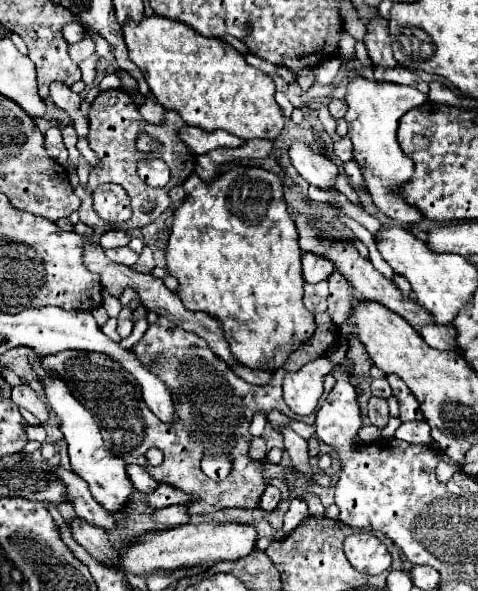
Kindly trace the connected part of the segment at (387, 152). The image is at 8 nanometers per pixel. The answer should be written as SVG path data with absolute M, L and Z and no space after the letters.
M345 66L345 70L349 74L347 96L345 96L345 102L349 106L349 110L345 114L345 122L349 126L347 136L353 142L355 160L363 172L365 186L369 190L375 206L387 218L391 218L395 222L405 222L405 224L419 222L421 212L397 196L397 188L403 182L407 182L413 174L413 162L409 160L409 156L403 154L403 150L397 144L397 124L405 112L427 102L427 96L411 86L393 84L393 82L375 82L375 80L357 76L355 70L351 70L347 66Z

